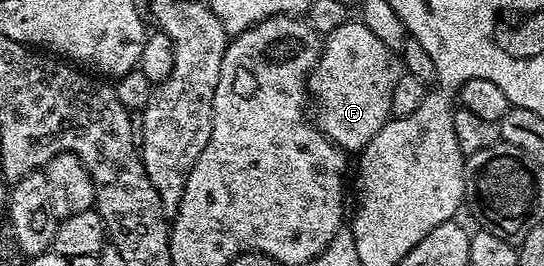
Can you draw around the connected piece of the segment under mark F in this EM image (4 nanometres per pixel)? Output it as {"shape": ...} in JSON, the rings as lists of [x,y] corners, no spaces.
{"shape":[[[348,22],[337,26],[337,30],[326,33],[321,44],[319,61],[312,68],[309,77],[309,96],[314,107],[315,104],[319,107],[315,116],[313,112],[313,120],[319,131],[348,154],[362,152],[364,146],[375,137],[377,130],[384,128],[387,121],[392,119],[393,86],[397,86],[399,75],[401,75],[400,57],[361,22]]]}

